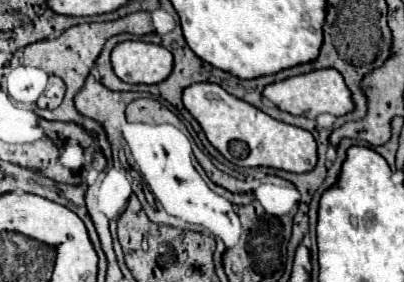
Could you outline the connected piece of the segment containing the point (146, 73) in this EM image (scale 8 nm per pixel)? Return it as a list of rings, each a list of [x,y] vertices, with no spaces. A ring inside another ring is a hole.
[[[125,41],[111,53],[113,71],[125,83],[155,85],[165,81],[173,71],[173,55],[153,43]]]

